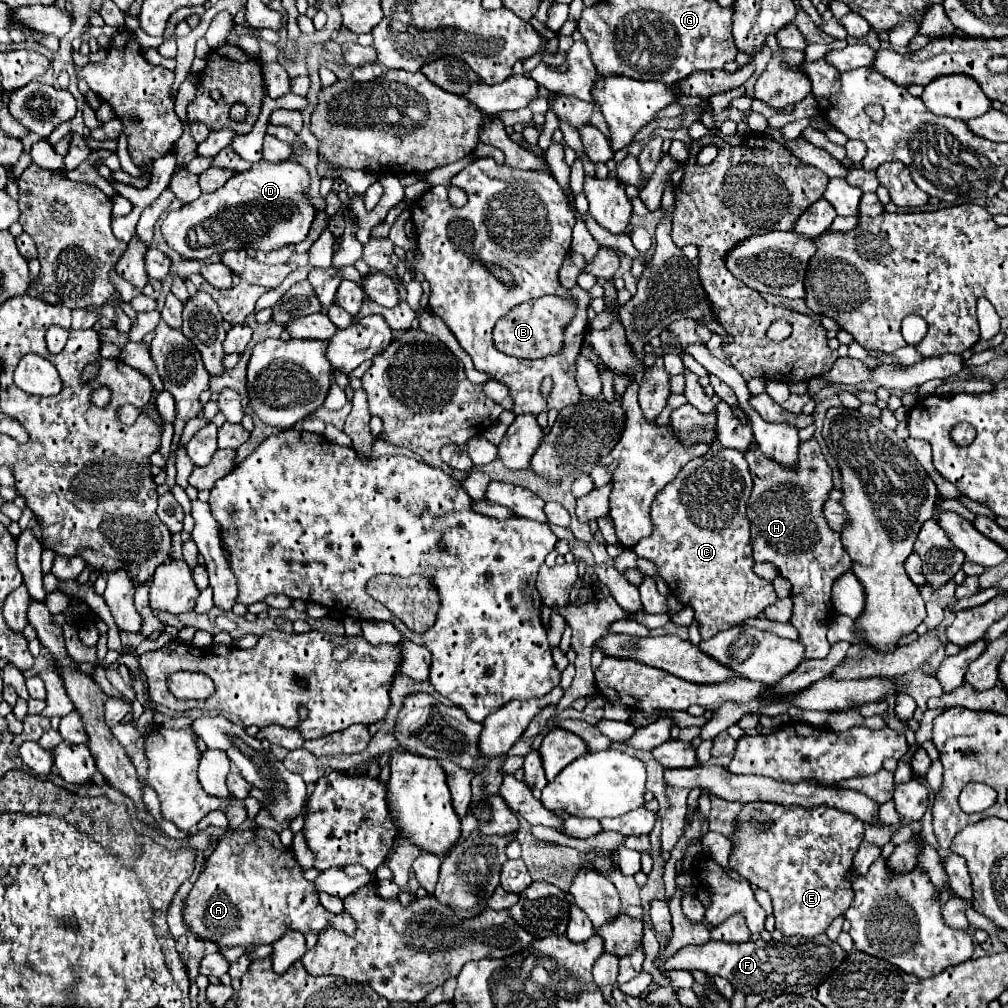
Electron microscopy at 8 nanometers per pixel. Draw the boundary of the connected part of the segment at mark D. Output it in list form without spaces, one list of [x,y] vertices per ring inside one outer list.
[[[257,161],[249,171],[233,175],[221,189],[201,195],[199,199],[169,211],[165,221],[161,223],[161,233],[171,249],[175,249],[183,259],[191,259],[191,261],[205,261],[221,255],[227,249],[241,249],[241,247],[269,253],[285,245],[299,243],[307,237],[309,227],[315,219],[315,209],[305,199],[307,187],[309,187],[309,173],[303,165],[293,161],[281,161],[281,163]]]

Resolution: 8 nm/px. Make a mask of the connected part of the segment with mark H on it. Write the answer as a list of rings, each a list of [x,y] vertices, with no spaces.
[[[815,437],[809,441],[799,443],[799,465],[795,469],[787,469],[785,465],[779,465],[777,461],[771,461],[771,457],[763,457],[759,453],[759,447],[751,447],[745,453],[745,461],[749,465],[751,477],[753,477],[753,491],[747,501],[747,519],[751,525],[751,545],[753,545],[753,559],[755,561],[769,561],[779,569],[779,575],[785,577],[791,587],[791,599],[793,599],[793,619],[791,625],[799,631],[799,641],[805,645],[805,657],[807,659],[823,659],[829,653],[829,641],[825,637],[827,633],[827,621],[831,619],[831,587],[837,577],[847,573],[851,569],[851,557],[847,555],[845,547],[841,545],[841,537],[837,531],[833,531],[825,517],[823,517],[823,505],[829,499],[829,493],[833,489],[833,471],[825,461],[825,455],[819,449],[819,443]]]

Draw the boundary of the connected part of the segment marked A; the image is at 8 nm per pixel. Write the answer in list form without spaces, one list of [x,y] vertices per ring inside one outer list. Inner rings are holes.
[[[263,827],[231,829],[217,839],[215,851],[193,885],[183,917],[193,933],[211,939],[219,947],[251,947],[275,943],[285,931],[321,933],[323,929],[339,929],[355,935],[351,915],[327,911],[317,895],[315,883],[303,877],[301,865],[293,857],[293,849],[279,841],[279,833]]]

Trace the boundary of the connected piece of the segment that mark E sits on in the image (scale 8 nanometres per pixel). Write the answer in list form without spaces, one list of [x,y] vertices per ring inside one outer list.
[[[747,803],[737,817],[737,833],[731,839],[733,851],[729,857],[729,865],[749,883],[765,889],[773,899],[775,909],[775,929],[779,929],[787,937],[815,937],[827,931],[831,921],[839,915],[845,915],[853,901],[851,883],[845,881],[845,875],[851,871],[853,855],[863,841],[865,823],[859,821],[853,813],[817,805],[815,809],[807,809],[801,805],[779,805],[779,803]]]

